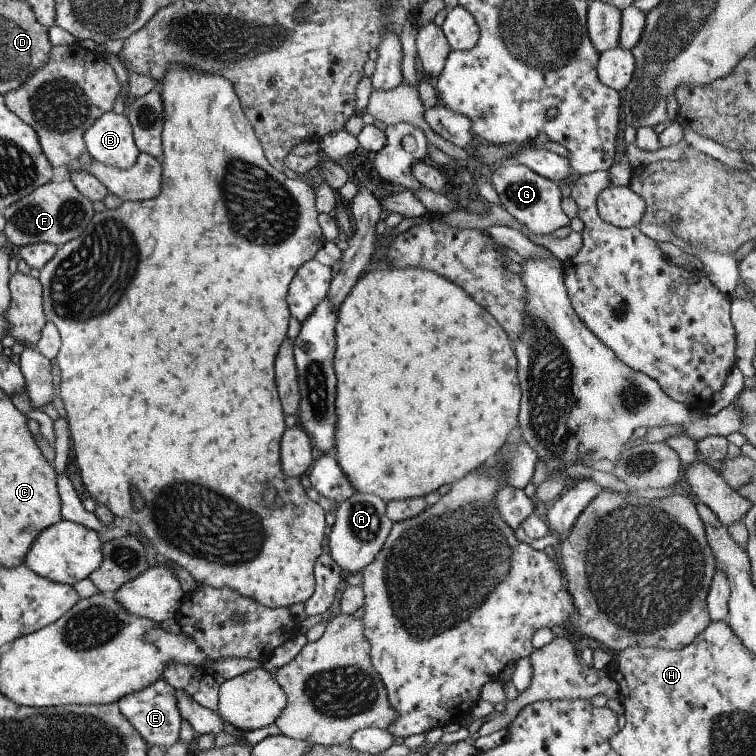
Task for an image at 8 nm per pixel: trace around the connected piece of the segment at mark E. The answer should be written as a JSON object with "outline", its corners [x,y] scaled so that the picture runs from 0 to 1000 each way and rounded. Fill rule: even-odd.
{"outline":[[[216,897],[201,902],[201,906],[188,910],[177,917],[167,918],[153,926],[160,944],[171,954],[171,958],[187,972],[187,976],[201,987],[217,987],[224,989],[235,981],[235,966],[241,950],[237,947],[231,925],[230,910],[220,903]]]}

